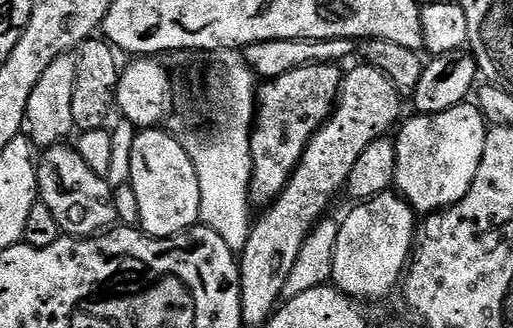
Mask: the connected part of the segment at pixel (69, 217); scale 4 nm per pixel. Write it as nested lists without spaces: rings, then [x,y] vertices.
[[[57,145],[41,152],[38,164],[40,202],[52,209],[63,232],[70,237],[93,237],[115,226],[118,207],[114,204],[115,188],[103,176],[92,173],[73,146]]]

